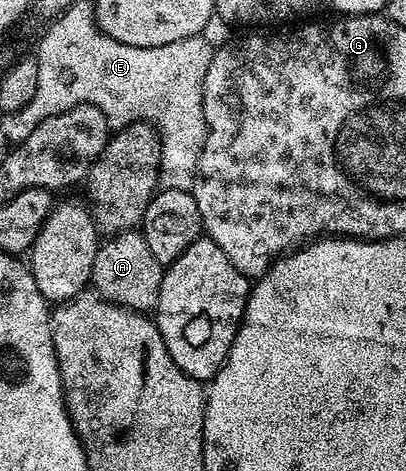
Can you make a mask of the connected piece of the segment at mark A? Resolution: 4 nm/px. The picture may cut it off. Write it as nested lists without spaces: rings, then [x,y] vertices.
[[[131,229],[120,231],[109,236],[110,240],[103,242],[96,253],[96,261],[90,270],[90,283],[93,290],[103,299],[109,299],[111,303],[118,303],[122,307],[131,307],[134,311],[150,313],[157,308],[160,297],[160,285],[164,264],[156,261],[152,249],[148,249],[148,241],[142,236],[141,230]]]

